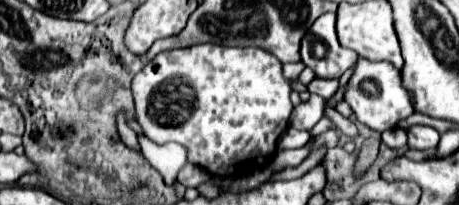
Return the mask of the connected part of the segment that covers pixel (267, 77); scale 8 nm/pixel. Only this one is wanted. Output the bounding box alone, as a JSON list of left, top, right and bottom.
[132,44,292,176]

